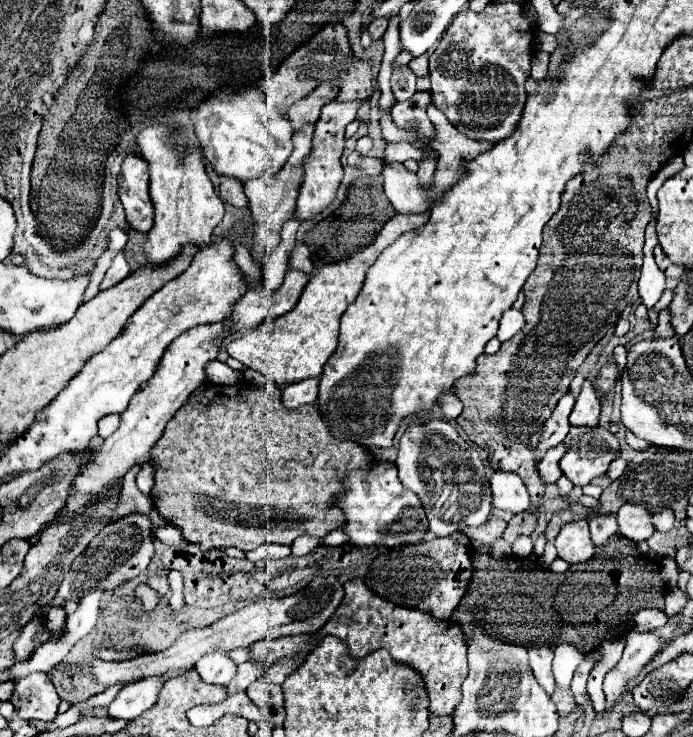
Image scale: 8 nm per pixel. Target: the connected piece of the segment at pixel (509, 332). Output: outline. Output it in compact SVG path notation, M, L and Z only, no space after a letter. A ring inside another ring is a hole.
M510 308L508 312L504 312L504 316L502 316L502 320L500 320L500 328L498 328L496 338L498 338L500 342L506 342L506 340L510 340L522 326L524 326L524 316L522 316L522 312Z

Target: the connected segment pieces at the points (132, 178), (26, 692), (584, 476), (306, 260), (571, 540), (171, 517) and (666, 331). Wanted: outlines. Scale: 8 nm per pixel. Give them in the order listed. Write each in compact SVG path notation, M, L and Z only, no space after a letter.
M128 154L118 174L118 196L126 210L128 224L138 232L148 232L154 224L148 182L148 164L140 156Z
M32 672L24 678L14 680L14 694L10 698L16 712L24 720L54 720L60 704L56 688L48 682L48 676L42 672Z
M602 426L570 428L564 444L568 452L560 460L560 468L576 486L586 486L592 478L606 474L620 450L618 438Z
M296 244L292 254L290 254L290 266L288 268L298 268L304 272L312 272L312 260L310 260L310 250L306 248L306 244Z
M584 520L566 524L560 530L554 544L558 548L558 556L562 560L566 560L570 566L588 562L592 558L592 554L594 554L594 544L590 540L588 524Z
M240 382L234 384L234 386L206 384L196 396L192 396L176 412L176 416L166 426L162 438L156 442L156 448L152 448L150 466L154 468L154 486L152 486L150 498L154 502L154 508L164 516L164 520L170 522L170 524L176 524L182 530L182 538L186 542L198 544L206 552L214 550L214 548L224 550L224 548L230 548L230 546L248 552L248 550L254 550L254 548L258 548L260 544L266 544L266 542L276 542L276 544L290 546L302 534L324 538L328 532L344 526L344 512L340 512L338 508L332 508L332 500L336 500L336 496L340 494L340 488L344 488L342 480L344 480L344 476L348 476L348 472L352 472L356 468L360 468L360 470L372 468L372 464L374 464L372 454L364 446L358 446L356 442L334 438L328 432L328 428L324 426L316 406L300 406L296 410L284 408L282 402L280 402L280 392L282 390L276 384L266 384L266 386L252 386L248 382L242 382L242 386L240 386Z
M660 312L660 322L656 324L656 334L658 336L662 336L662 338L668 338L668 336L674 336L674 332L672 332L672 326L670 326L670 314L668 312Z

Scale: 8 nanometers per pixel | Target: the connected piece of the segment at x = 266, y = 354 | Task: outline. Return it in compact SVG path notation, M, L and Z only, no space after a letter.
M396 214L392 220L384 224L374 244L364 248L362 252L354 254L352 258L336 264L326 264L312 274L312 280L306 284L296 308L280 318L264 320L252 332L228 342L226 352L240 360L246 368L262 372L268 380L276 382L278 386L288 386L306 378L318 378L326 360L332 356L332 348L338 346L338 324L340 316L348 308L356 294L364 284L364 276L372 262L388 248L394 240L398 240L404 232L416 230L428 222L426 214Z

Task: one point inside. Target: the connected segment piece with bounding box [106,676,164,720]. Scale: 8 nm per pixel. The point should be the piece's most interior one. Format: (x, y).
(133, 699)

